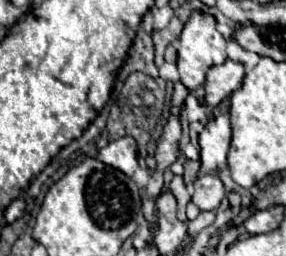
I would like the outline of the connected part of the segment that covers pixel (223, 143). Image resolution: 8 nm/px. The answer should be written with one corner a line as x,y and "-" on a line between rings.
228,113
212,119
200,133
200,173
216,173
226,165
230,149
230,121

